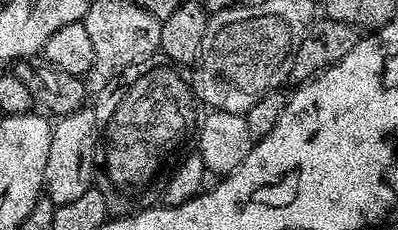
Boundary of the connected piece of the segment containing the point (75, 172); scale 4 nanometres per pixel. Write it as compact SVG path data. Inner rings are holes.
M85 106L77 112L59 117L52 124L50 158L46 158L44 171L44 192L53 204L75 202L86 190L93 187L94 169L97 167L98 125L95 111Z

